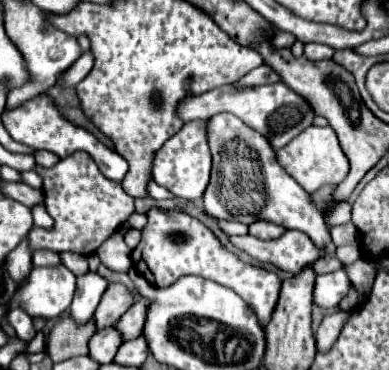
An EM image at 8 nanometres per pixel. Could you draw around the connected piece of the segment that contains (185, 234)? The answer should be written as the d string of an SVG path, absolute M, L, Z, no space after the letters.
M152 209L148 213L148 225L142 231L142 241L136 251L140 253L140 259L136 259L136 267L148 279L150 285L168 287L184 275L198 275L216 281L238 293L244 301L248 301L248 305L252 305L252 309L256 311L260 325L266 327L268 317L274 311L274 303L278 301L280 279L276 277L276 273L252 267L236 259L198 219L180 211Z

